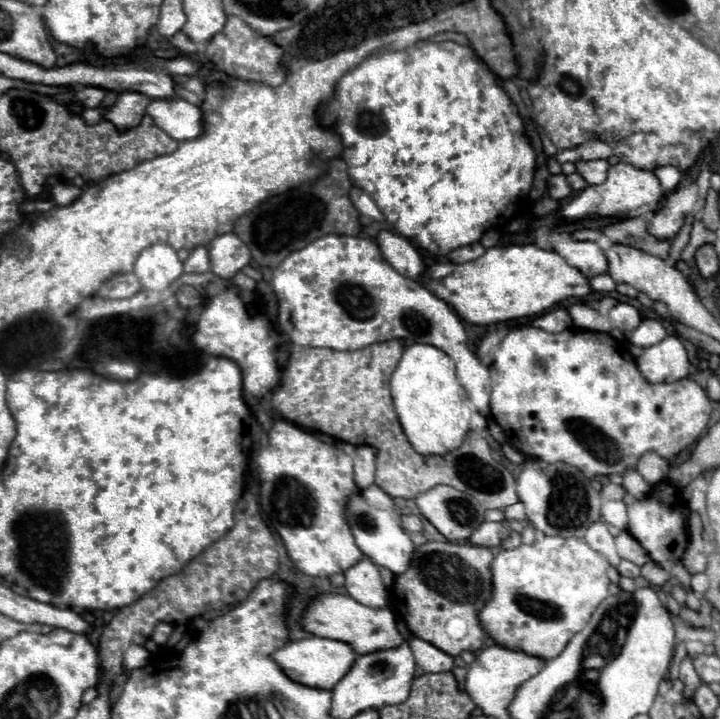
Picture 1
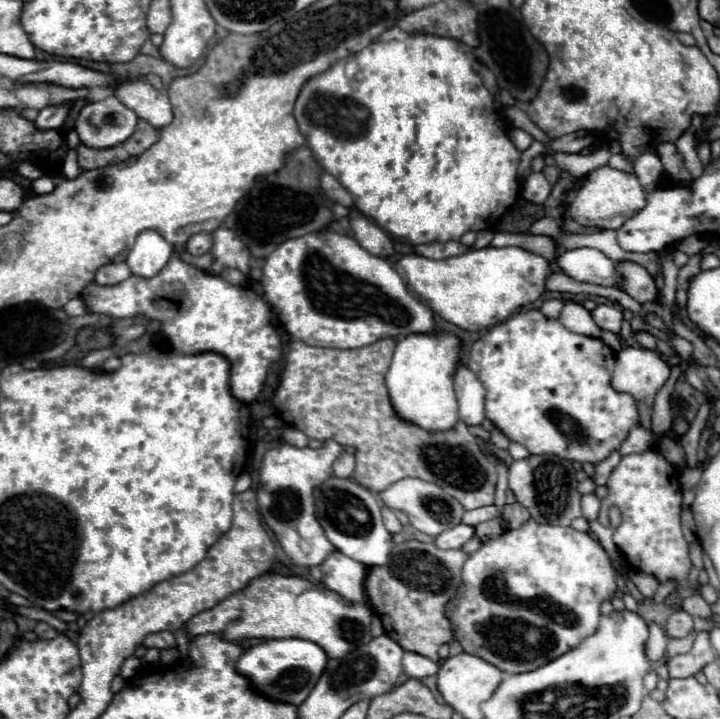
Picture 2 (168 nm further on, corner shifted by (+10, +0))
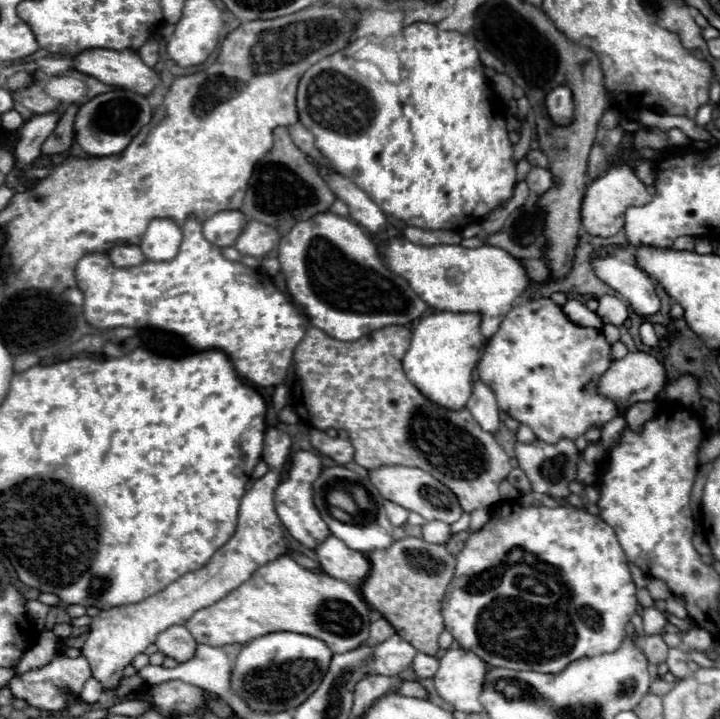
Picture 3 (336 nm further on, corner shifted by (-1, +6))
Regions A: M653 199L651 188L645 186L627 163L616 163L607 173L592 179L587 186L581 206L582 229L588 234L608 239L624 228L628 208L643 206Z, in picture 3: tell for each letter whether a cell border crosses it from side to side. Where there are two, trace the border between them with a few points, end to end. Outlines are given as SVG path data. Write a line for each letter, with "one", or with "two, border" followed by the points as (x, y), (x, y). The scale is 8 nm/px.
A: one

